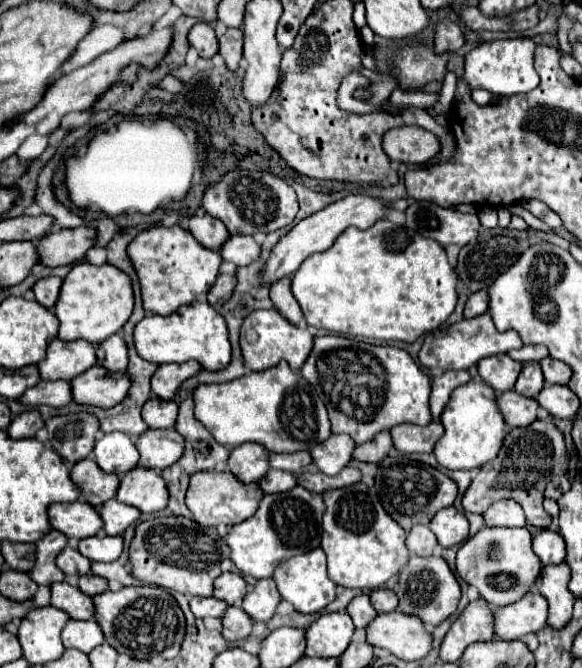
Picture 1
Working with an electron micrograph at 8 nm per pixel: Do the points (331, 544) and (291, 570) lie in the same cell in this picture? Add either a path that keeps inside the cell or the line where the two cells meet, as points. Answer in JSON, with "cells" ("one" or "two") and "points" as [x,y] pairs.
{"cells":"two","points":[[321,547],[322,551],[324,551],[324,553],[326,554],[328,577],[331,579],[331,582],[335,583],[335,586],[337,586],[338,588]]}

